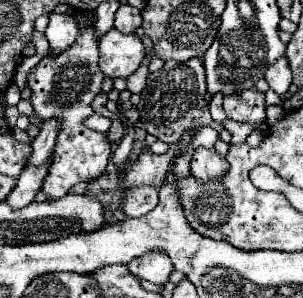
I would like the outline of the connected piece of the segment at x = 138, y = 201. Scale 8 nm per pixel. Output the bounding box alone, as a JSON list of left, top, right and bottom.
[123,186,159,218]

